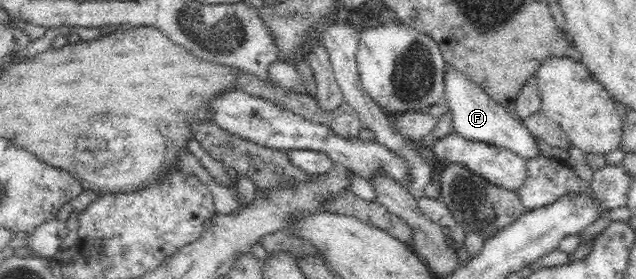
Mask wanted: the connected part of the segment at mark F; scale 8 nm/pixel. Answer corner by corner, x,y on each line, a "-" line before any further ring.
445,63
443,79
445,80
444,103
451,111
453,127
457,135
470,141
505,148
526,161
540,155
538,141
528,131
524,122
517,119
502,105
494,102
476,83
455,71
448,63

